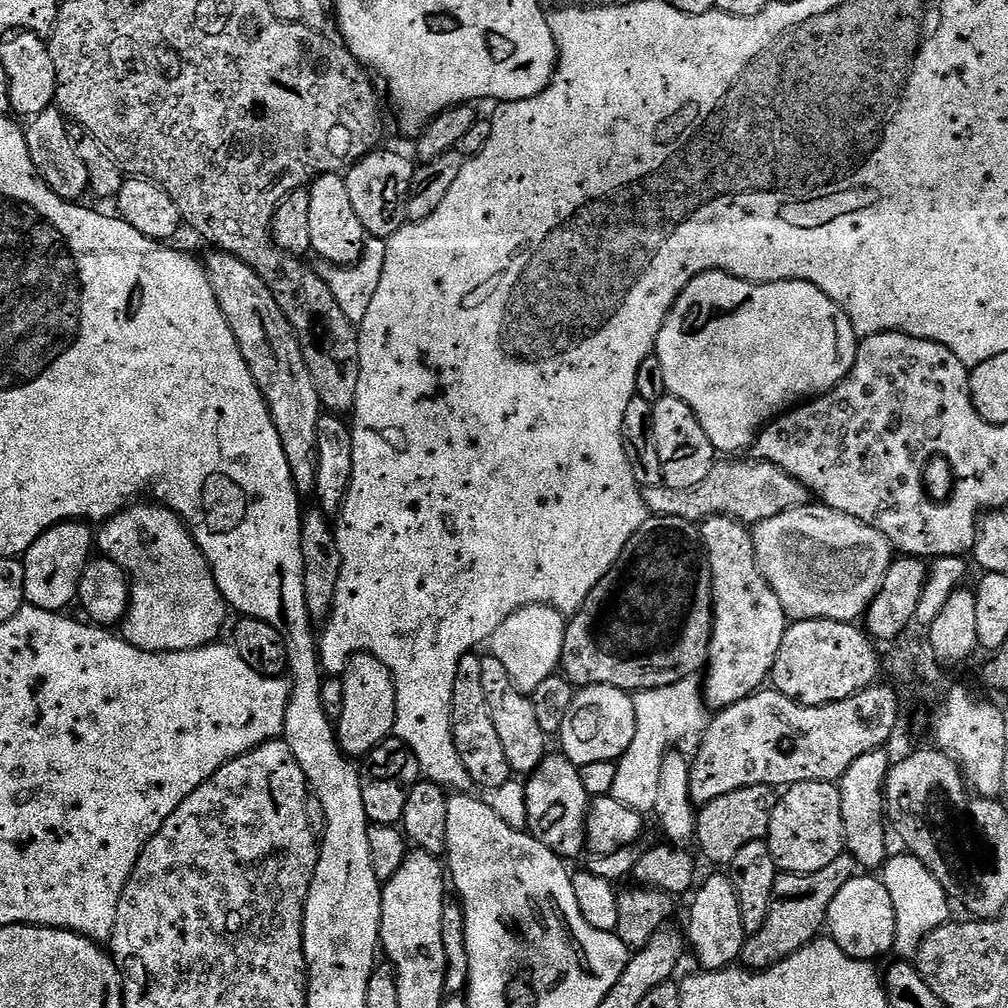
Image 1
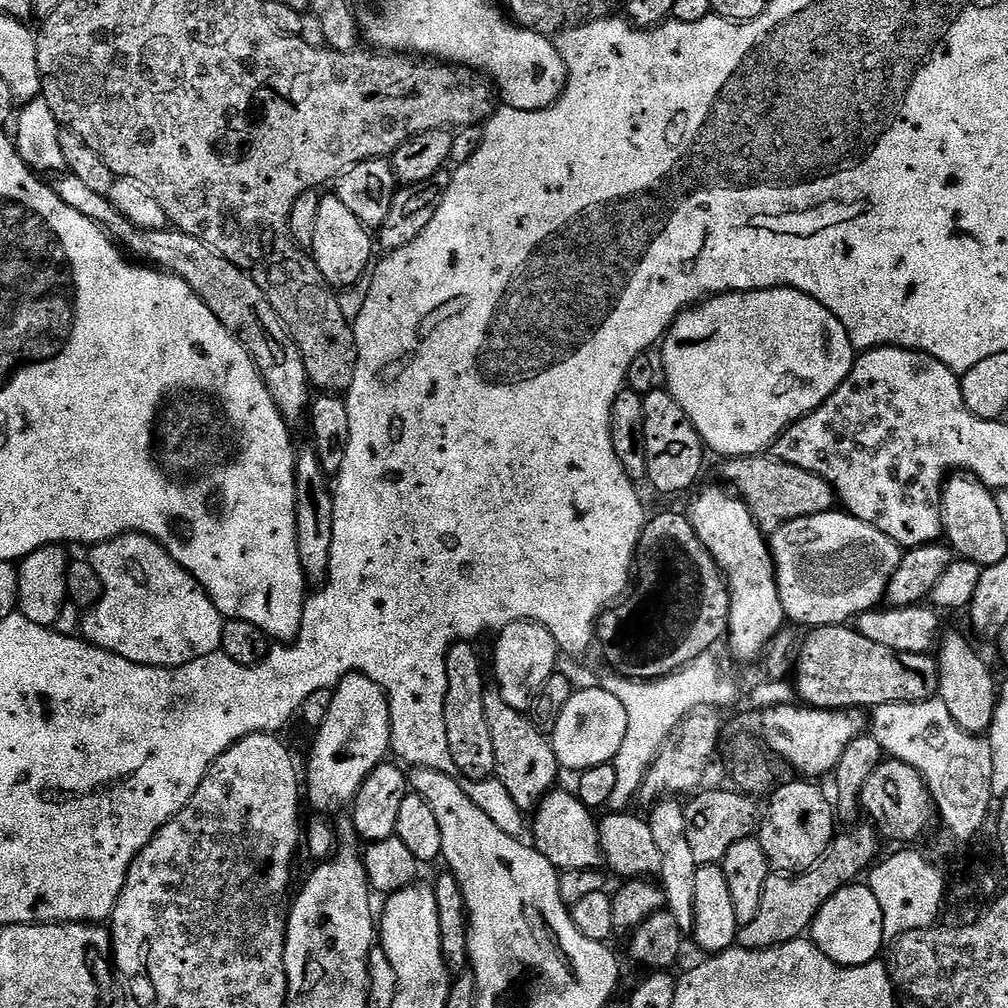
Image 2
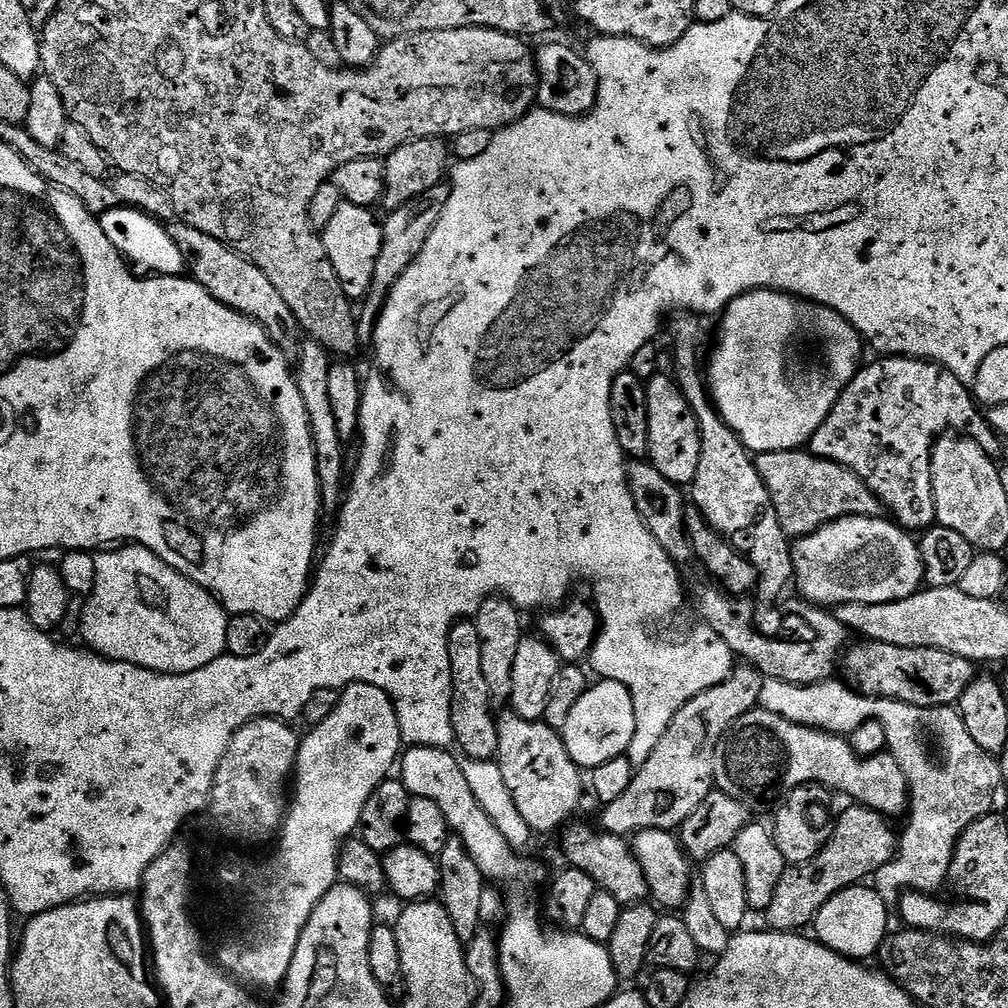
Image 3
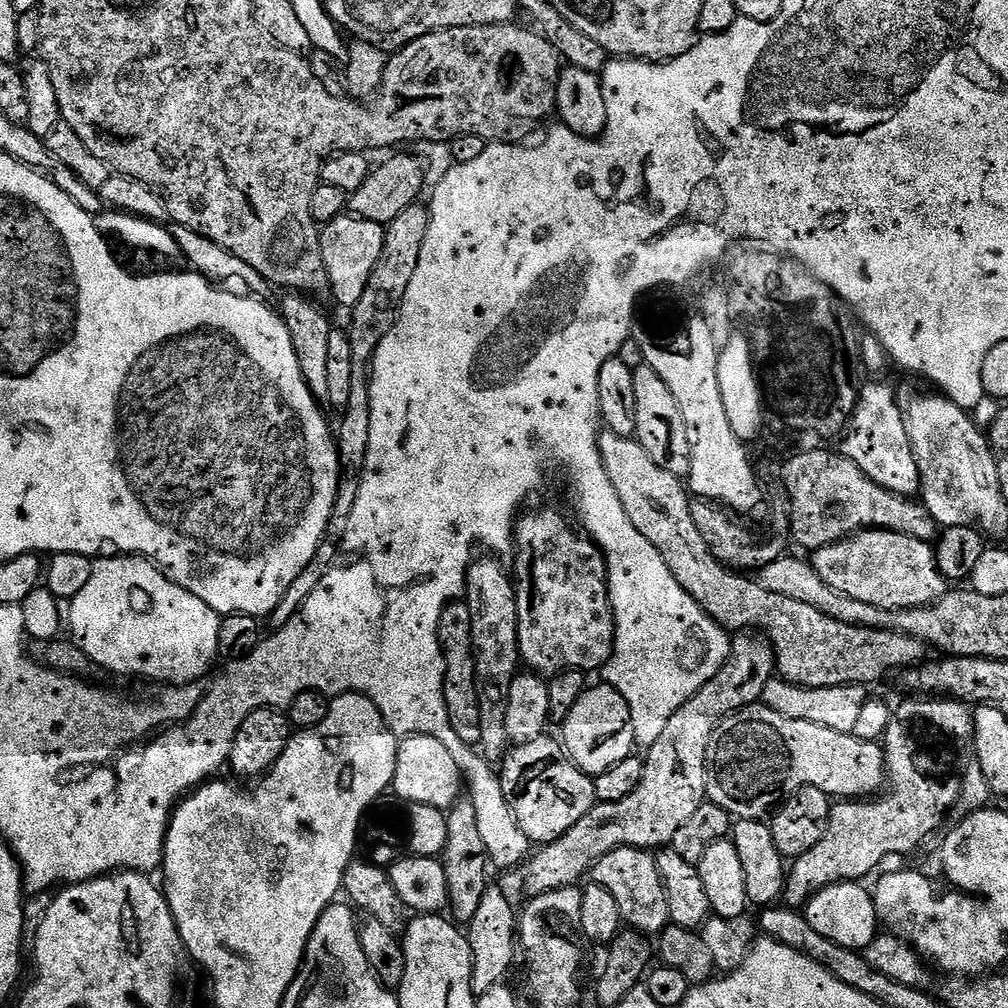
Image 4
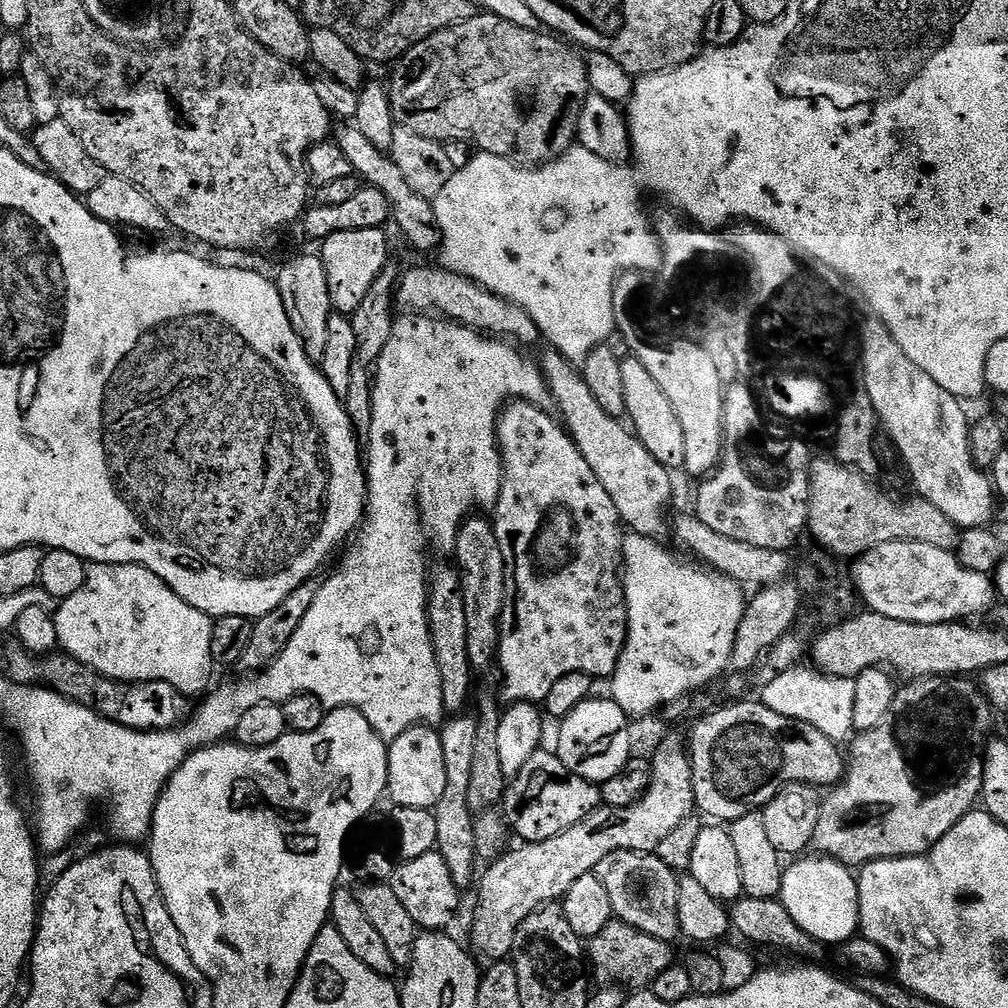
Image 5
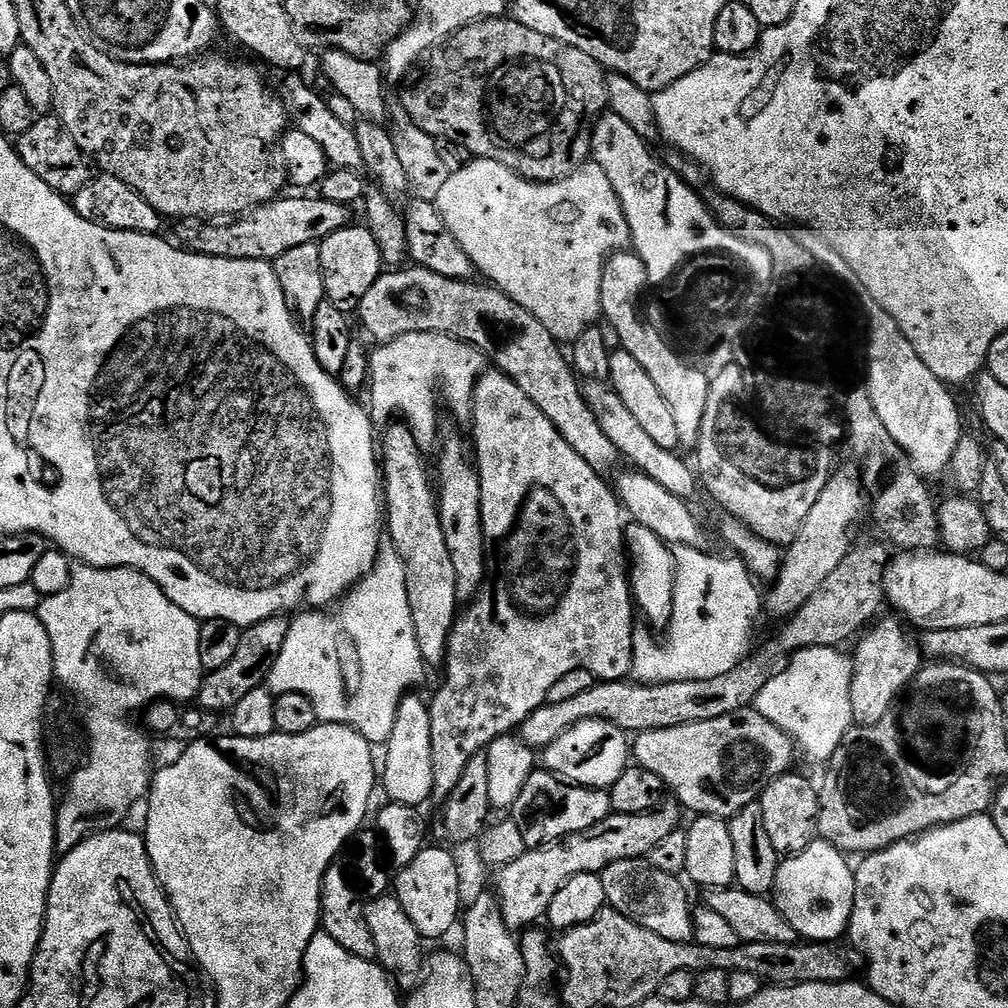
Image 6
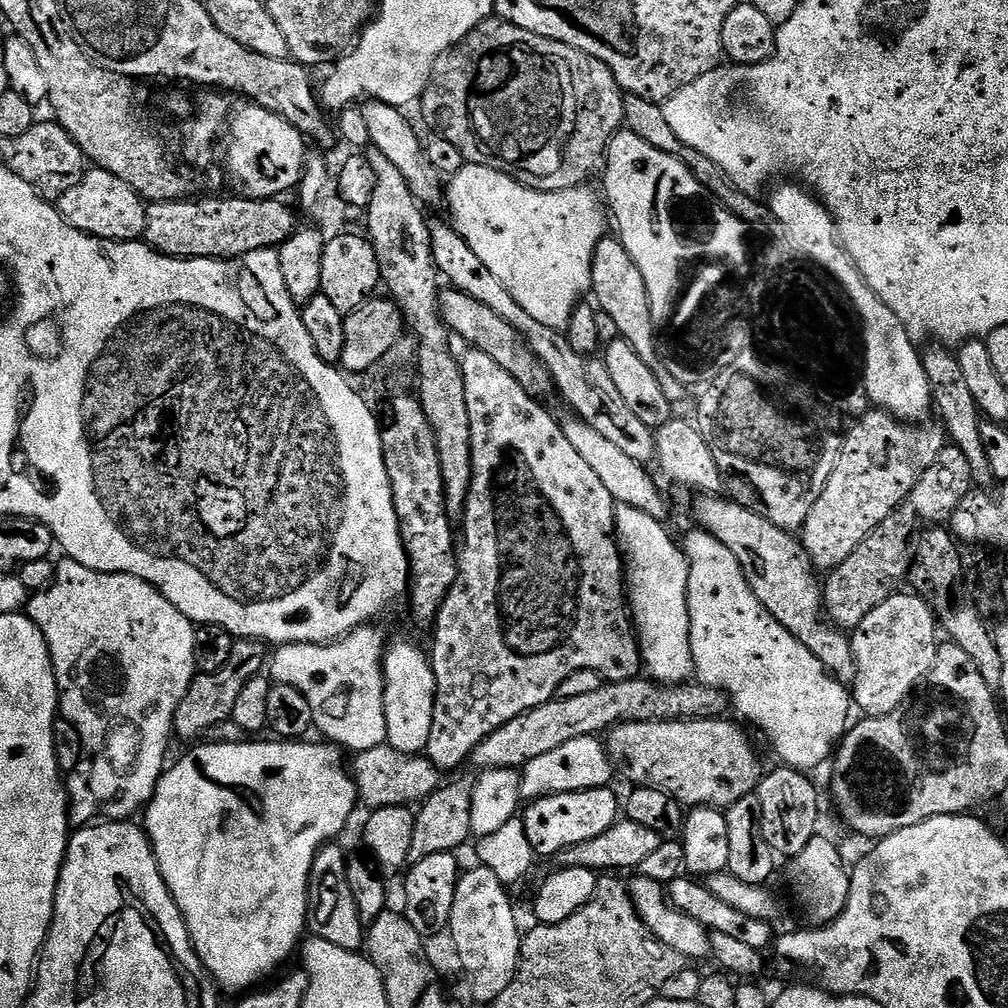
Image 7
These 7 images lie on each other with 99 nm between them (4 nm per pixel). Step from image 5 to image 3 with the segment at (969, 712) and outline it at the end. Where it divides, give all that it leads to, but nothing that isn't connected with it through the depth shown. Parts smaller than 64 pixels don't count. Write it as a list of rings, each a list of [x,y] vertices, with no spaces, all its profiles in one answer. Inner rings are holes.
[[[863,806],[848,808],[837,815],[835,828],[827,846],[813,860],[785,867],[782,882],[766,913],[767,927],[773,932],[799,933],[815,921],[818,910],[830,902],[835,892],[859,885],[890,863],[897,853],[898,836],[892,833],[889,821],[879,811]]]

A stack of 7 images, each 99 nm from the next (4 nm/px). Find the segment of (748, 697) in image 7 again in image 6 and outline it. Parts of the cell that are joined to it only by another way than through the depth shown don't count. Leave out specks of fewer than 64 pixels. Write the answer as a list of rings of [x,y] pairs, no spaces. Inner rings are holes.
[[[679,546],[675,549],[676,557],[676,581],[674,582],[674,602],[672,603],[672,618],[668,621],[664,644],[659,644],[653,633],[647,627],[637,627],[634,634],[634,654],[632,655],[632,674],[631,679],[641,684],[665,684],[666,682],[686,682],[687,680],[701,680],[702,678],[718,678],[722,671],[720,664],[720,644],[748,644],[752,640],[752,635],[756,632],[756,619],[762,616],[762,592],[759,592],[757,581],[754,579],[743,560],[728,556],[715,556],[712,552],[704,552],[703,547],[691,548],[690,546]],[[803,648],[801,652],[791,653],[790,659],[783,665],[782,675],[778,680],[778,685],[780,684],[780,709],[774,712],[776,725],[786,735],[792,737],[802,756],[808,760],[813,760],[820,766],[827,765],[828,761],[832,759],[834,750],[838,750],[842,738],[854,724],[850,710],[852,660],[849,657],[844,657],[842,653],[843,651],[835,648]]]

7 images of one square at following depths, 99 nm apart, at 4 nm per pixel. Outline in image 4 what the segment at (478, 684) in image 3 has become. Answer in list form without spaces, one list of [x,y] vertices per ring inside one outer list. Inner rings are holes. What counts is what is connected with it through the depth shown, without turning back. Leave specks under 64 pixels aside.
[[[453,602],[446,606],[446,610],[442,610],[442,618],[438,622],[438,638],[446,666],[444,697],[448,721],[450,726],[454,726],[454,734],[458,734],[462,742],[475,745],[480,738],[476,705],[476,667],[470,634],[470,606],[466,602]]]

